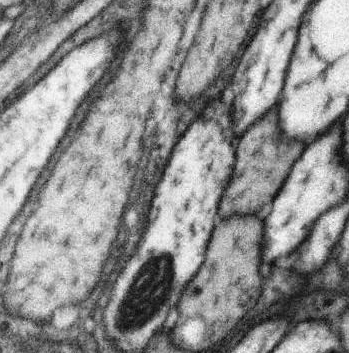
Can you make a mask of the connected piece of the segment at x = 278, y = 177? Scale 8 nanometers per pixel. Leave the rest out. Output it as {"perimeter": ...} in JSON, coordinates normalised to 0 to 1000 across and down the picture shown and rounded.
{"perimeter":[[[794,306],[754,340],[754,351],[731,351],[708,385],[685,397],[685,465],[673,465],[679,499],[650,533],[650,555],[639,555],[639,618],[685,601],[713,606],[748,595],[765,572],[782,567],[788,544],[805,533],[817,504],[828,499],[834,470],[862,442],[868,408],[845,408],[845,397],[811,397],[799,380],[799,329]]]}

